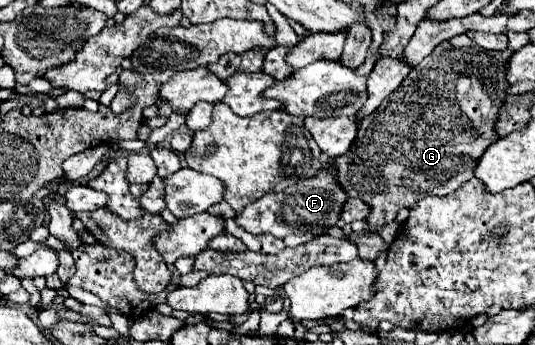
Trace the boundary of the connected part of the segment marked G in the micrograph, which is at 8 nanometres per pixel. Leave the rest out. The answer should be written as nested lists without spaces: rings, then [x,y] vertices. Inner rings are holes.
[[[458,35],[458,37],[454,37],[454,39],[448,39],[448,41],[440,43],[422,63],[418,63],[418,65],[412,69],[412,73],[402,81],[400,89],[396,89],[394,93],[390,93],[388,99],[380,105],[380,109],[376,109],[374,113],[366,115],[366,117],[360,121],[360,125],[358,125],[358,135],[356,135],[356,141],[352,143],[352,149],[350,149],[346,155],[336,157],[336,161],[332,161],[332,163],[336,165],[340,183],[344,185],[344,189],[348,189],[348,195],[366,201],[366,203],[370,205],[370,209],[372,209],[372,213],[368,215],[370,227],[368,227],[366,231],[362,231],[362,233],[352,233],[352,235],[350,235],[350,241],[360,249],[360,255],[358,255],[358,257],[360,257],[362,261],[376,261],[376,259],[380,257],[380,253],[386,249],[384,240],[379,237],[378,234],[373,233],[375,233],[374,231],[378,229],[378,227],[382,227],[382,225],[394,221],[394,219],[396,219],[396,213],[398,213],[400,209],[404,209],[404,207],[406,207],[406,209],[416,207],[416,203],[418,203],[420,199],[424,199],[426,195],[448,195],[448,193],[456,191],[462,183],[466,183],[466,181],[470,181],[470,179],[474,177],[476,163],[480,161],[480,157],[484,155],[484,151],[488,149],[488,145],[500,139],[498,133],[496,133],[496,123],[498,123],[498,113],[500,113],[502,105],[504,105],[506,99],[508,99],[510,83],[506,81],[506,67],[508,67],[506,61],[512,57],[512,53],[514,53],[514,51],[510,51],[510,49],[506,49],[506,51],[486,51],[486,49],[480,49],[480,45],[476,45],[468,35]]]

